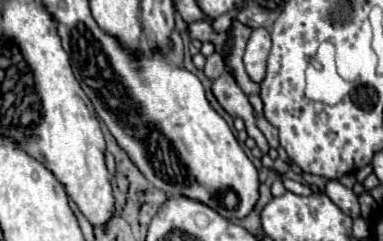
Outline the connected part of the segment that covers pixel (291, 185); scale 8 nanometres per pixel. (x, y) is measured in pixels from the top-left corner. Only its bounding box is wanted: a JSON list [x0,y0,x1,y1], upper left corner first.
[282,178,312,196]

